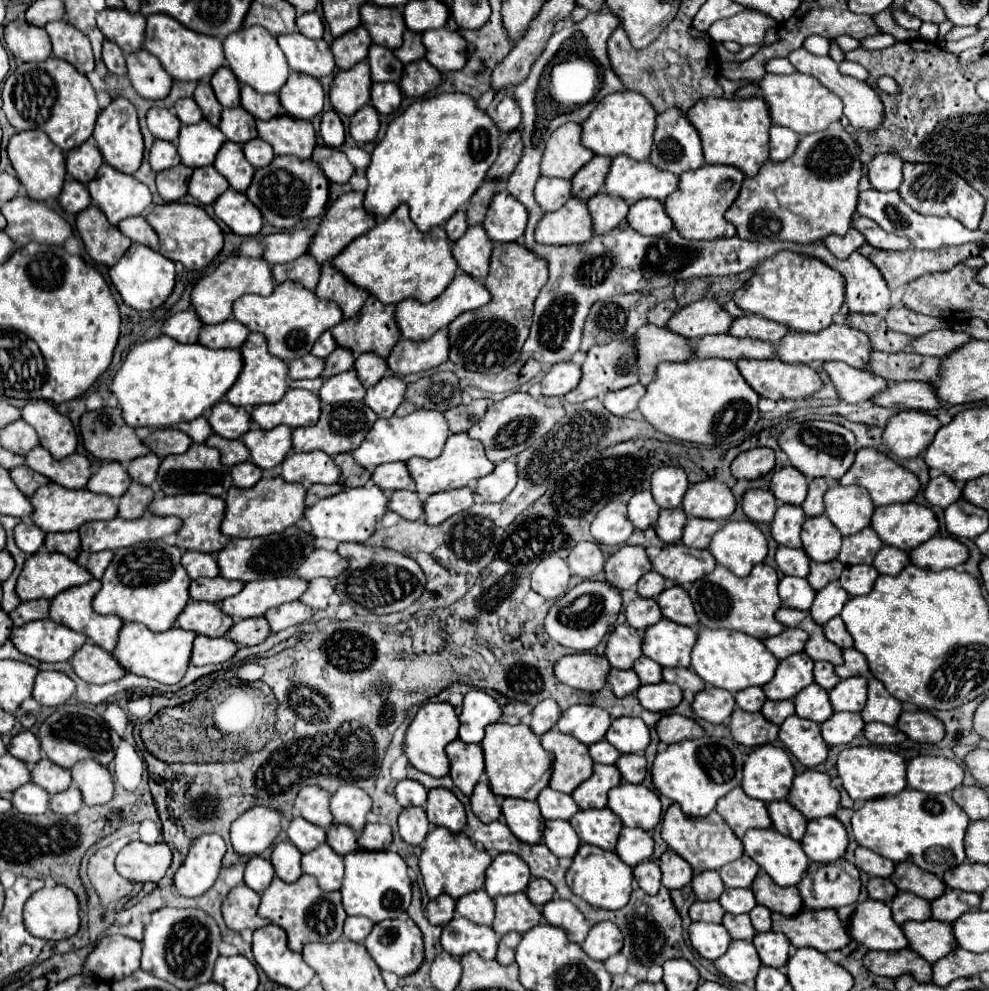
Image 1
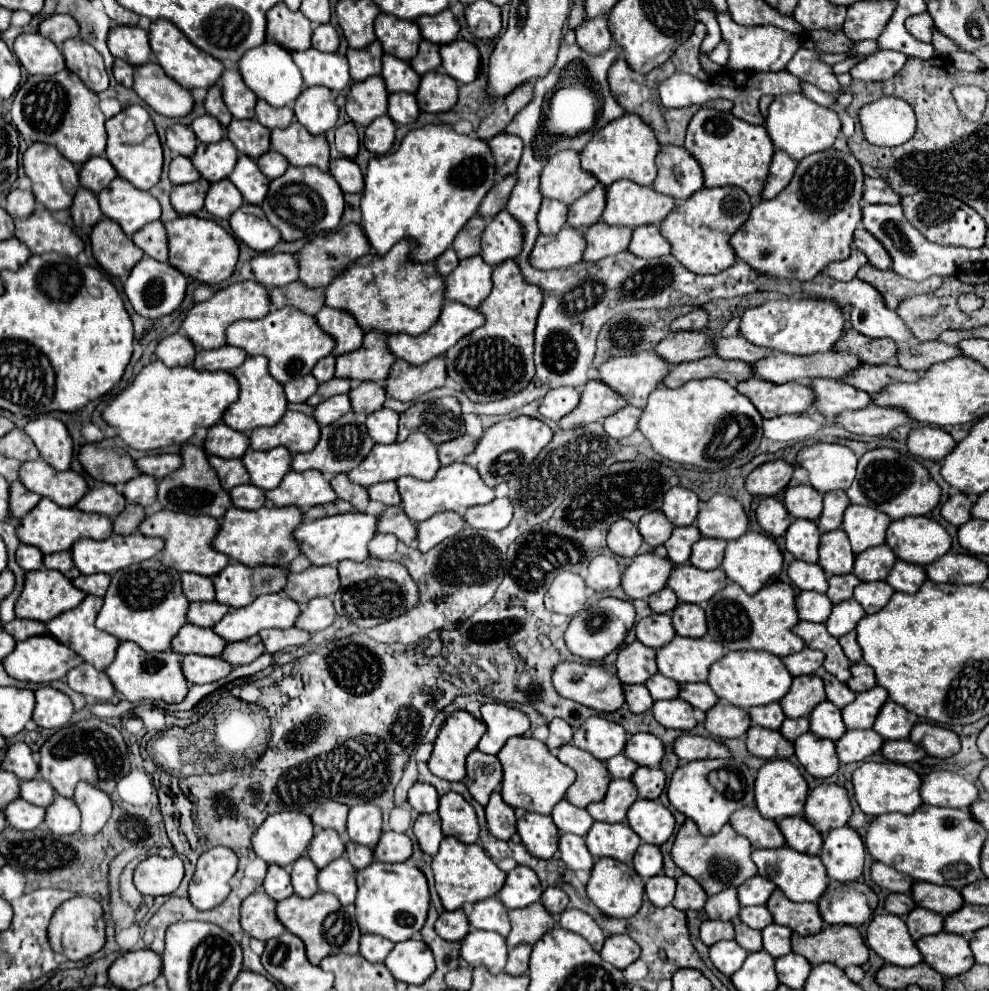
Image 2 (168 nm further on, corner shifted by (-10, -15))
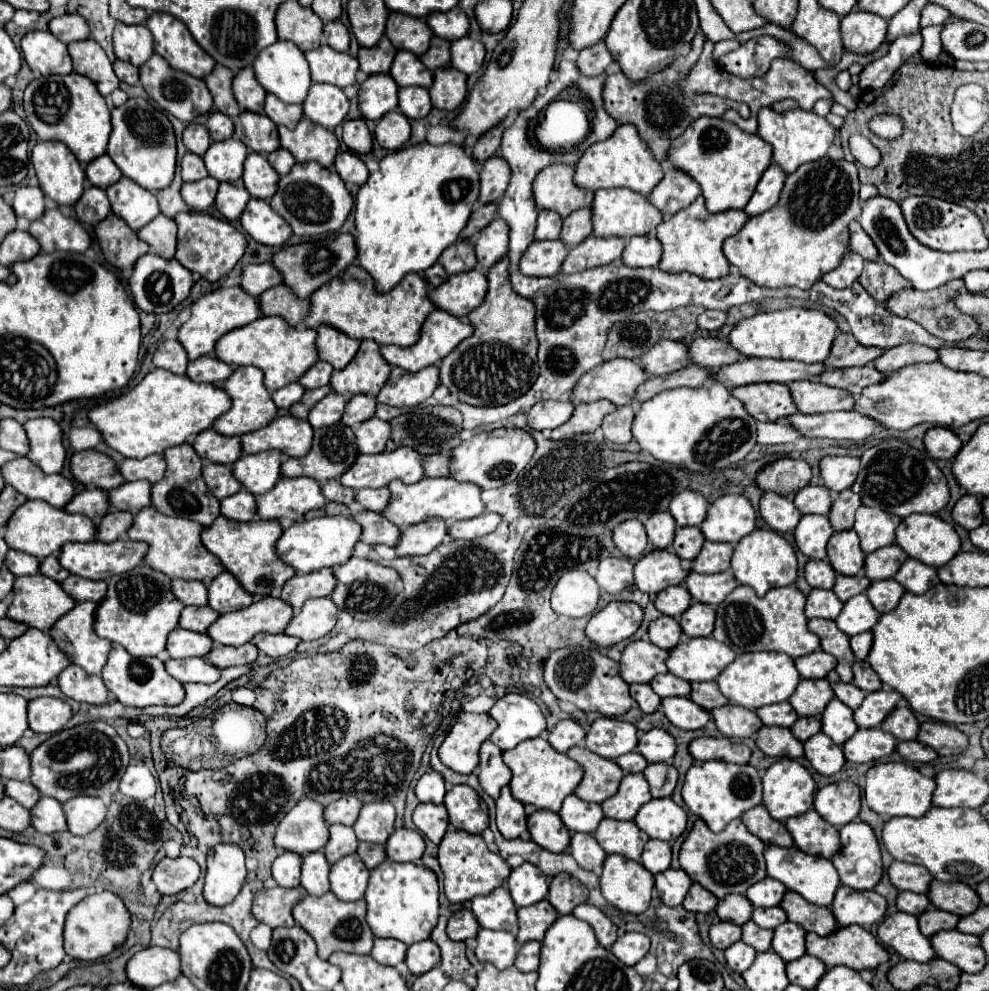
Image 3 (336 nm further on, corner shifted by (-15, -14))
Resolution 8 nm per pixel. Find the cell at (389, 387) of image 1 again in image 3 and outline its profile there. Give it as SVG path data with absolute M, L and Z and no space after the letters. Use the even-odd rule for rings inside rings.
M369 419L363 421L357 429L355 429L355 439L357 439L357 447L361 453L381 453L385 449L385 443L391 435L391 427L387 427L387 421L381 419Z

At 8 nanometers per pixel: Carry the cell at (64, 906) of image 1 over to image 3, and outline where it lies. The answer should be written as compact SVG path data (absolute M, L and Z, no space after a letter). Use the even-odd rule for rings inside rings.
M111 891L95 893L91 897L85 897L69 911L65 923L65 951L77 961L97 961L125 943L129 927L131 915L123 899Z

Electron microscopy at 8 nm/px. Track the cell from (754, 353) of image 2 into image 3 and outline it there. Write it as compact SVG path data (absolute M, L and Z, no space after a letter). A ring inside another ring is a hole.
M699 337L699 339L693 339L689 345L689 359L693 365L717 369L717 367L731 365L731 363L743 359L743 355L733 351L733 347L729 347L721 339Z

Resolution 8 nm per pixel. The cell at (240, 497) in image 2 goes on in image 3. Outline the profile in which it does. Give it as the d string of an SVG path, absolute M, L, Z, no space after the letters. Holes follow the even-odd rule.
M239 491L227 499L221 501L221 515L237 521L237 523L247 523L257 519L257 507L255 507L255 497L247 491Z

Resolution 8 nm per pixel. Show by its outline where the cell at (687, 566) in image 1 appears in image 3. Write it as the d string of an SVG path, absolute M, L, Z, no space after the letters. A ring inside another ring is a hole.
M731 571L715 573L715 575L701 575L701 573L689 573L685 579L685 587L689 589L691 597L699 603L707 603L717 607L735 587L737 579Z

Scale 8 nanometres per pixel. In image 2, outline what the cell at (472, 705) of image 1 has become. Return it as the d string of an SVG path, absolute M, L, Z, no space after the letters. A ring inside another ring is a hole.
M490 702L490 704L484 704L480 712L488 730L480 738L478 750L486 754L498 754L508 738L522 736L530 728L528 716L506 704Z

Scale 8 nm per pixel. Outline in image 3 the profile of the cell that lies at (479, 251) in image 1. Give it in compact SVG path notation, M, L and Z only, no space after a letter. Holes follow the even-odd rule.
M473 269L467 273L451 275L447 283L441 287L429 289L429 299L435 305L435 309L447 311L455 317L465 317L471 313L471 309L479 307L483 303L487 293L487 277Z

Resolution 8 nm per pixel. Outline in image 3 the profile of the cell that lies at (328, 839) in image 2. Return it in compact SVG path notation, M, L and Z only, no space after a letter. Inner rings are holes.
M331 825L329 827L331 831L331 837L329 837L329 843L323 847L323 853L327 857L327 861L333 865L337 863L341 857L345 855L351 855L357 851L357 837L355 837L355 831L353 827L347 827L347 825Z

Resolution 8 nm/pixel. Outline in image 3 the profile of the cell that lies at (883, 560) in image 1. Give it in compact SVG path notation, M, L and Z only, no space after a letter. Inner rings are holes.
M911 557L901 565L901 569L897 571L895 579L909 593L915 593L915 595L927 593L927 589L931 589L931 587L935 587L939 583L935 567L929 567L929 565L921 563L921 561L915 561Z

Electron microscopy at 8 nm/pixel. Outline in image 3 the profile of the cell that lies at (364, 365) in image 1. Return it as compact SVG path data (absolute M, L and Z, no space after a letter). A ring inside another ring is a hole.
M355 395L355 397L351 397L347 401L341 423L347 425L347 427L355 427L355 425L371 419L375 415L375 407L377 407L375 397L371 397L371 395Z

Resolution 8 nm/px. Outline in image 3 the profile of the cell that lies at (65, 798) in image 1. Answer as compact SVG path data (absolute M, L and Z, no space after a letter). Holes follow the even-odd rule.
M41 797L31 809L31 827L39 833L59 833L67 829L63 807L51 797Z

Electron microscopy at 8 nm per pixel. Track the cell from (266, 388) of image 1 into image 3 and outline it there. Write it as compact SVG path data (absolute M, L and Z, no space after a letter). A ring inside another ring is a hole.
M237 367L235 373L231 373L229 379L221 387L231 399L231 409L227 413L223 413L213 423L213 429L217 433L227 435L227 437L231 437L231 435L245 435L249 431L265 427L271 419L275 419L277 407L271 401L271 393L263 387L263 371L259 371L255 367Z

